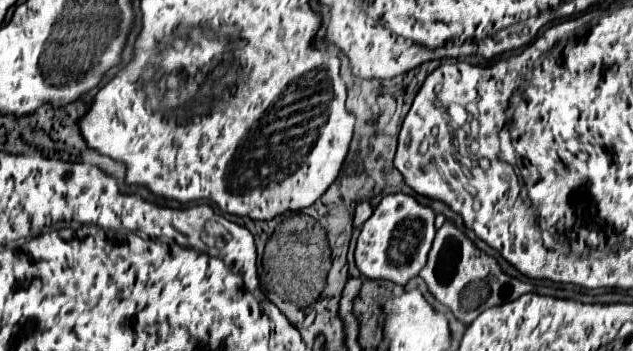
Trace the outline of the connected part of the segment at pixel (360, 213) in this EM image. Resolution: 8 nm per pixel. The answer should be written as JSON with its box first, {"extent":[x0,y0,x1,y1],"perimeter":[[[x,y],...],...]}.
{"extent":[353,200,373,226],"perimeter":[[[363,200],[361,204],[357,204],[357,208],[355,208],[355,220],[353,220],[353,226],[363,226],[365,224],[365,220],[369,218],[373,214],[373,208],[371,208],[371,204],[367,202],[367,200]]]}

